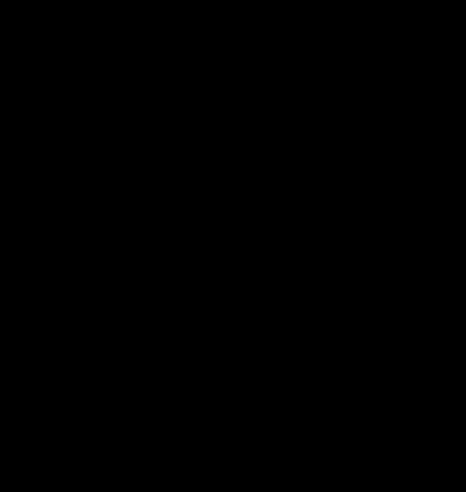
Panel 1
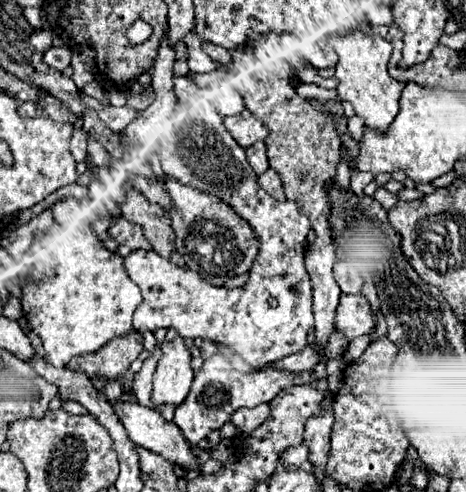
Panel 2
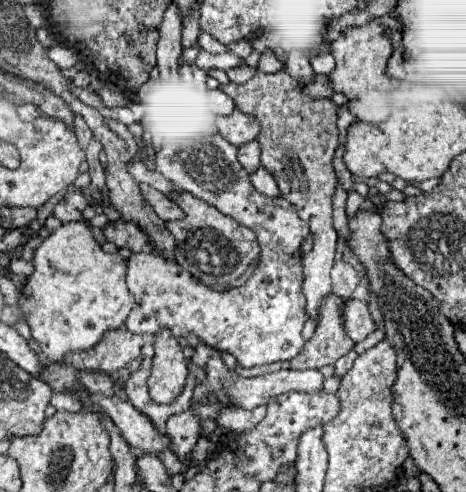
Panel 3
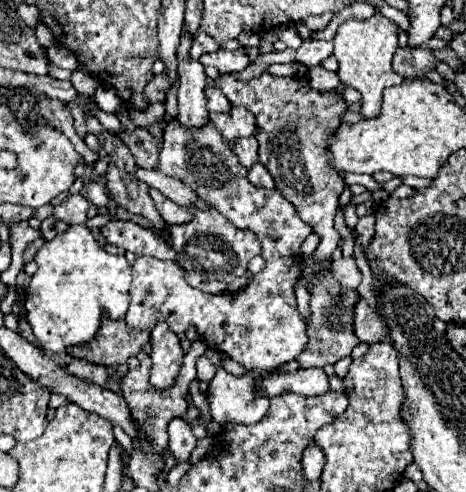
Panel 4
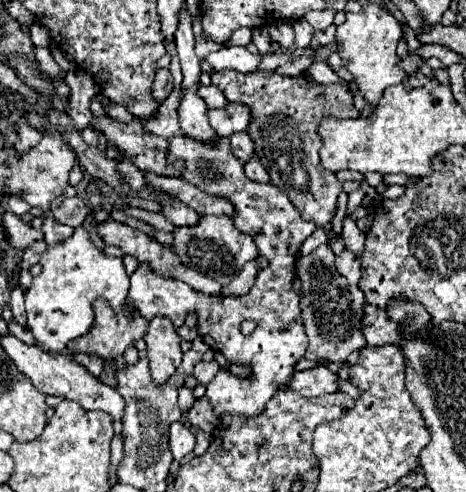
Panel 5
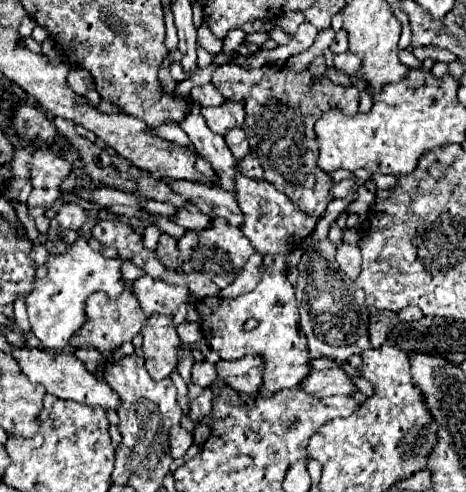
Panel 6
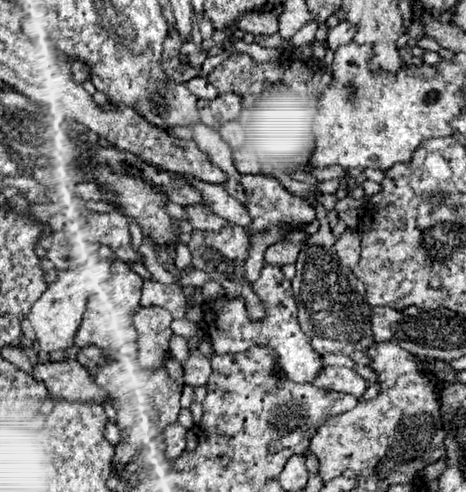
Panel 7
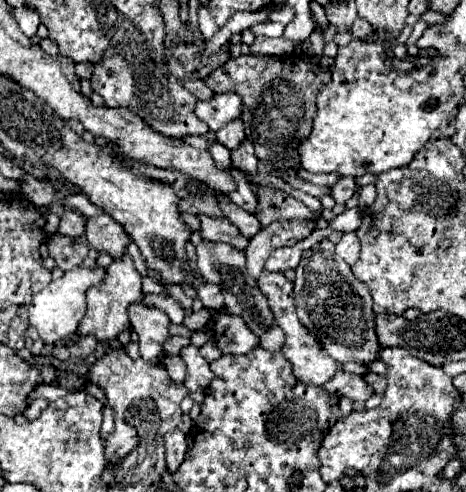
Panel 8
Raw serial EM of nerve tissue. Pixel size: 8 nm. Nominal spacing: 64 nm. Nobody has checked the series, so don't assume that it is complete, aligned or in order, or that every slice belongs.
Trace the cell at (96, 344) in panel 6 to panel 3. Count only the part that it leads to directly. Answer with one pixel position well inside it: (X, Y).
(117, 350)

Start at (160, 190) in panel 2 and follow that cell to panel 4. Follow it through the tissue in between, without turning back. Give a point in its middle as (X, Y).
(171, 214)

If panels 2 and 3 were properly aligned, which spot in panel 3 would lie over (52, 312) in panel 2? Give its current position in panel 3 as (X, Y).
(48, 315)

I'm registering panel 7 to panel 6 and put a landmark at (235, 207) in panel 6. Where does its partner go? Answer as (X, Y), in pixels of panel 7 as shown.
(234, 202)

